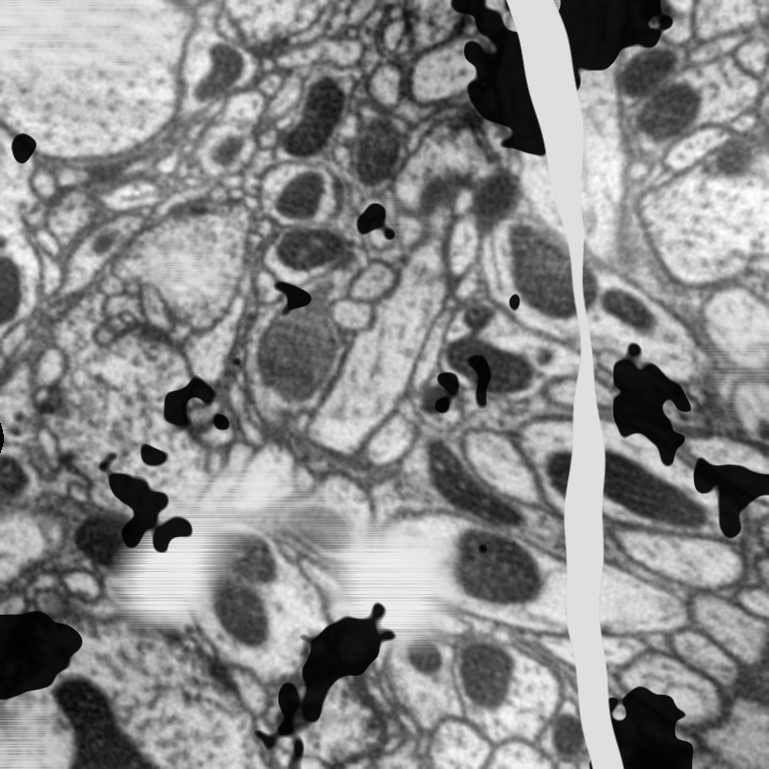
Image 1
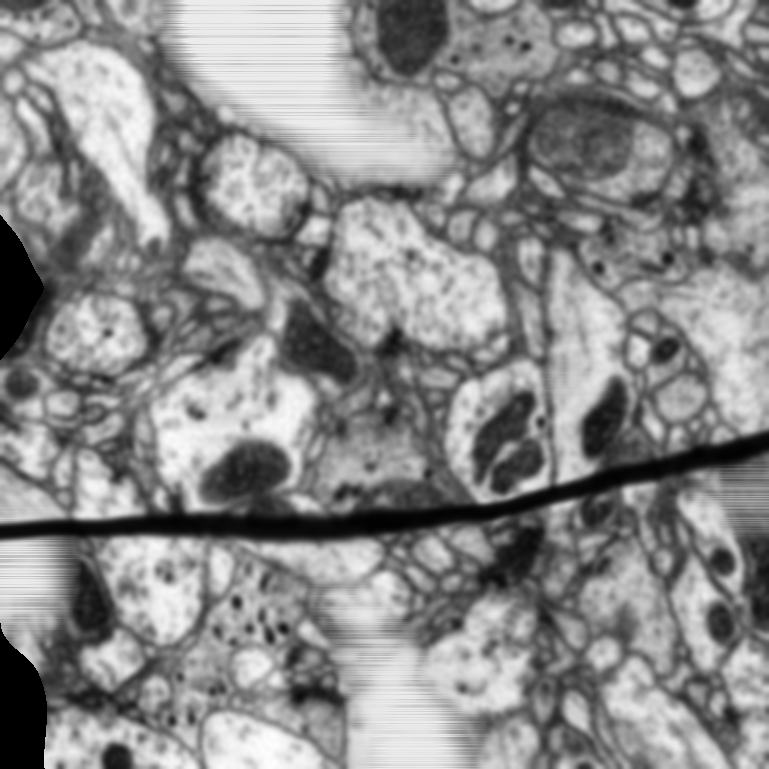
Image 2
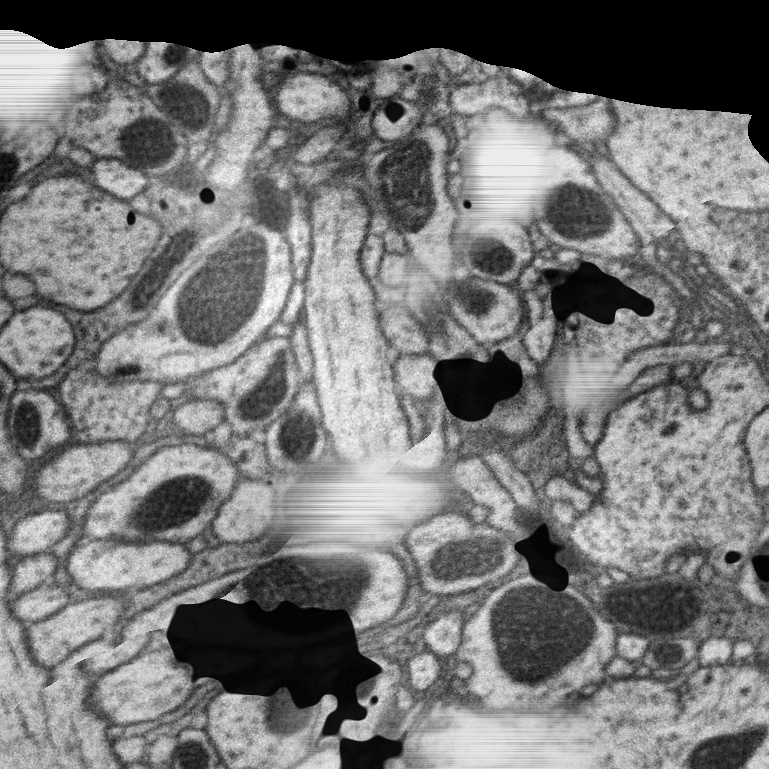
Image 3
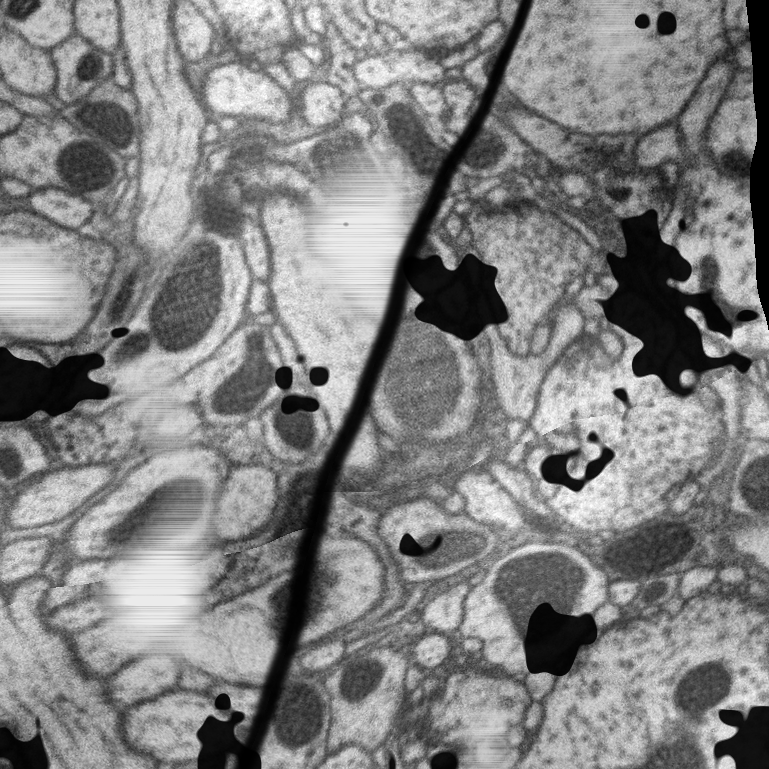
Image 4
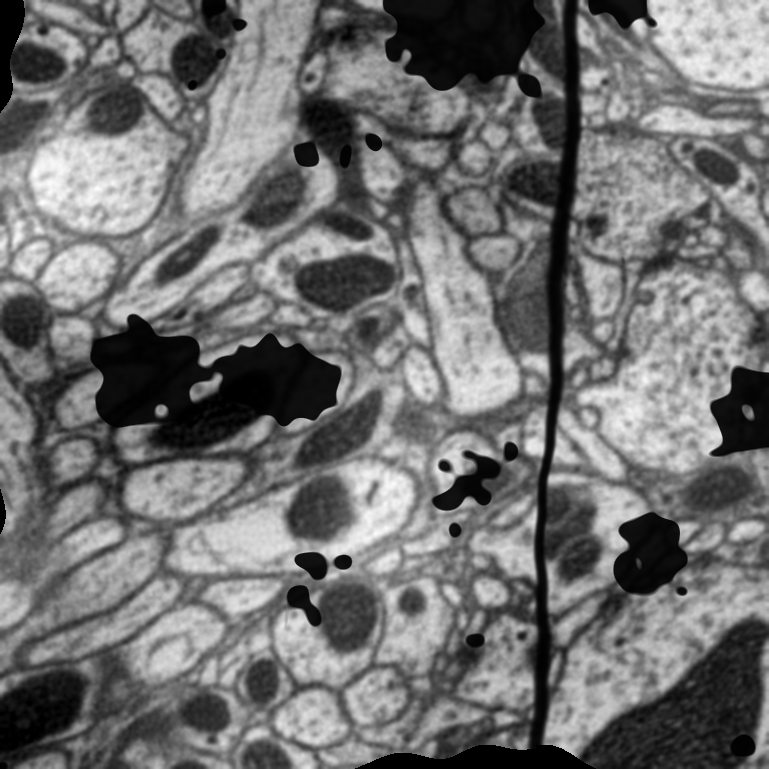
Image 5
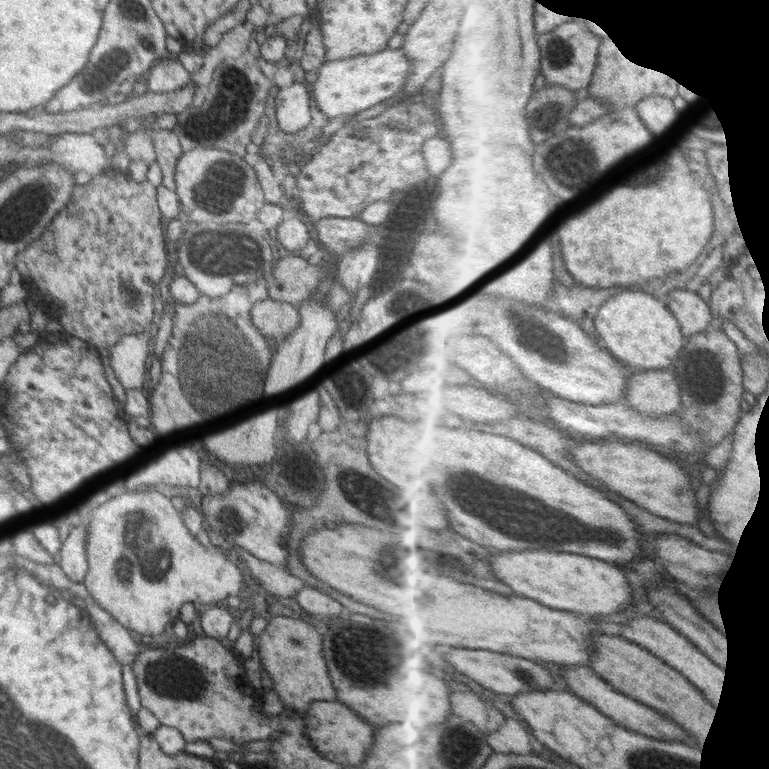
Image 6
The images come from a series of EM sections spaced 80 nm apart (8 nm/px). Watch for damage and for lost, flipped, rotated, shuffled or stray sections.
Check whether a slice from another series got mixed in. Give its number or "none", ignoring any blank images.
2

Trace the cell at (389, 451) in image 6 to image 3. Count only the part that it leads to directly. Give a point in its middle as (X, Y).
(248, 515)

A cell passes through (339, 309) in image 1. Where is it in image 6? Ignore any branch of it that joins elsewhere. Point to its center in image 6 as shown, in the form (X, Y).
(271, 318)

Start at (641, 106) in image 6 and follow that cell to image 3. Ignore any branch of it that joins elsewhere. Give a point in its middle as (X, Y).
(89, 80)

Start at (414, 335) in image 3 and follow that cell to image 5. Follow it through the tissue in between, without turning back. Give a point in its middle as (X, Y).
(473, 213)

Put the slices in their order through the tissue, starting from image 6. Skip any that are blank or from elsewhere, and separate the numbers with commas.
6, 5, 1, 4, 3

